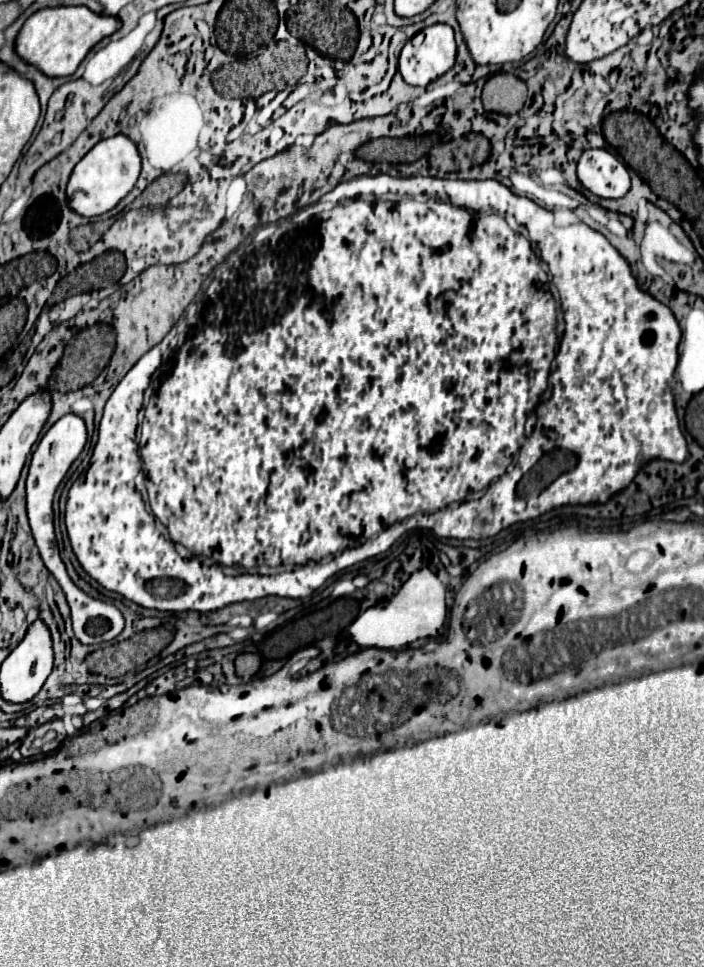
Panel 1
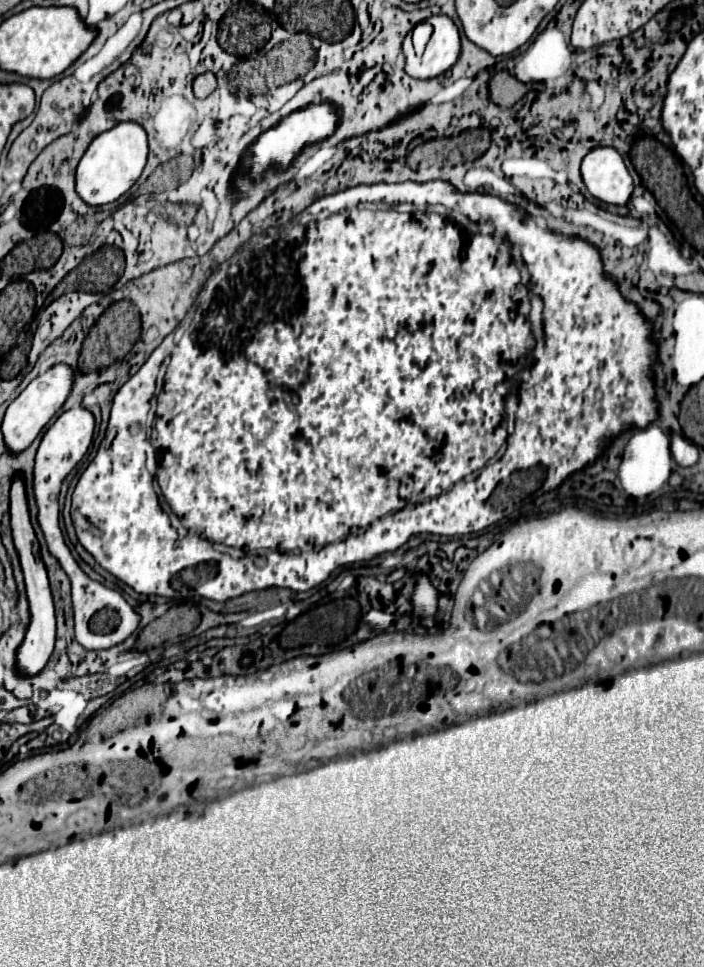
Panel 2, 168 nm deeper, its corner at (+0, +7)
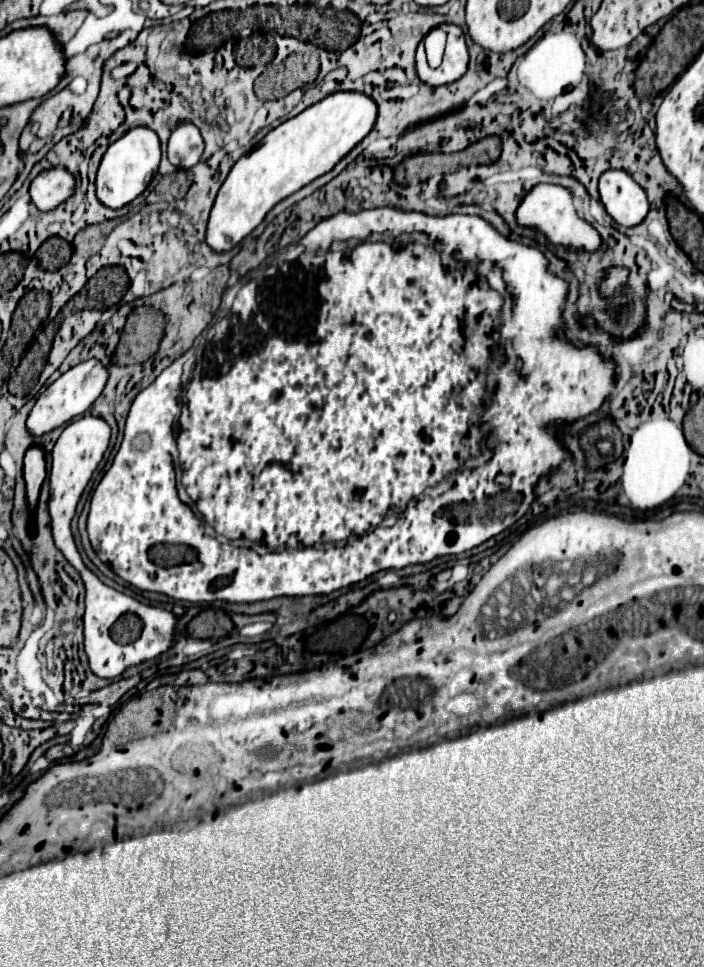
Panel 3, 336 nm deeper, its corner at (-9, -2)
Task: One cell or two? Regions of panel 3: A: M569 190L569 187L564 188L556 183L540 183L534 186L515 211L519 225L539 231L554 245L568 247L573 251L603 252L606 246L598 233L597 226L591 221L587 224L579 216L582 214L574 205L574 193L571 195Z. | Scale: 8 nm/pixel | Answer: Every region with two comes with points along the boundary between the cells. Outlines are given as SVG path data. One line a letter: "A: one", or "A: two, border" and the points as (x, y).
A: one

